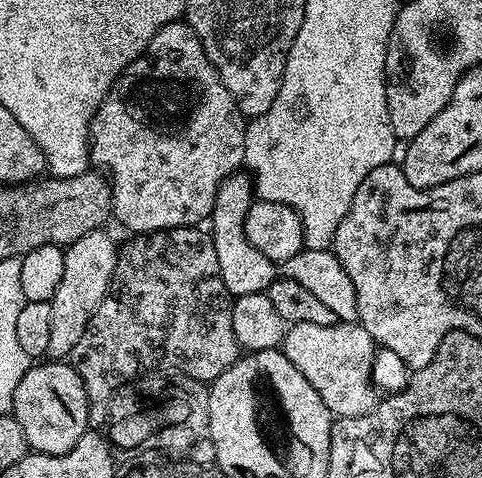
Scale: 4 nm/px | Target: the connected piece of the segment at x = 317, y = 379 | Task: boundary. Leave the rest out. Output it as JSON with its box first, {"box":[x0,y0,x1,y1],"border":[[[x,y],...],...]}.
{"box":[280,322,376,417],"border":[[[312,322],[292,324],[287,327],[286,336],[280,345],[280,351],[286,355],[288,362],[292,362],[296,366],[296,370],[300,370],[300,374],[304,374],[304,378],[308,378],[308,382],[312,382],[312,390],[316,390],[316,394],[320,394],[320,398],[324,398],[324,406],[328,406],[328,410],[335,417],[359,416],[365,412],[371,412],[374,409],[376,403],[376,387],[373,380],[371,380],[371,376],[373,374],[373,360],[376,353],[376,345],[374,339],[368,334],[368,330],[364,330],[361,324],[357,322],[339,322],[332,326],[312,326]]]}

